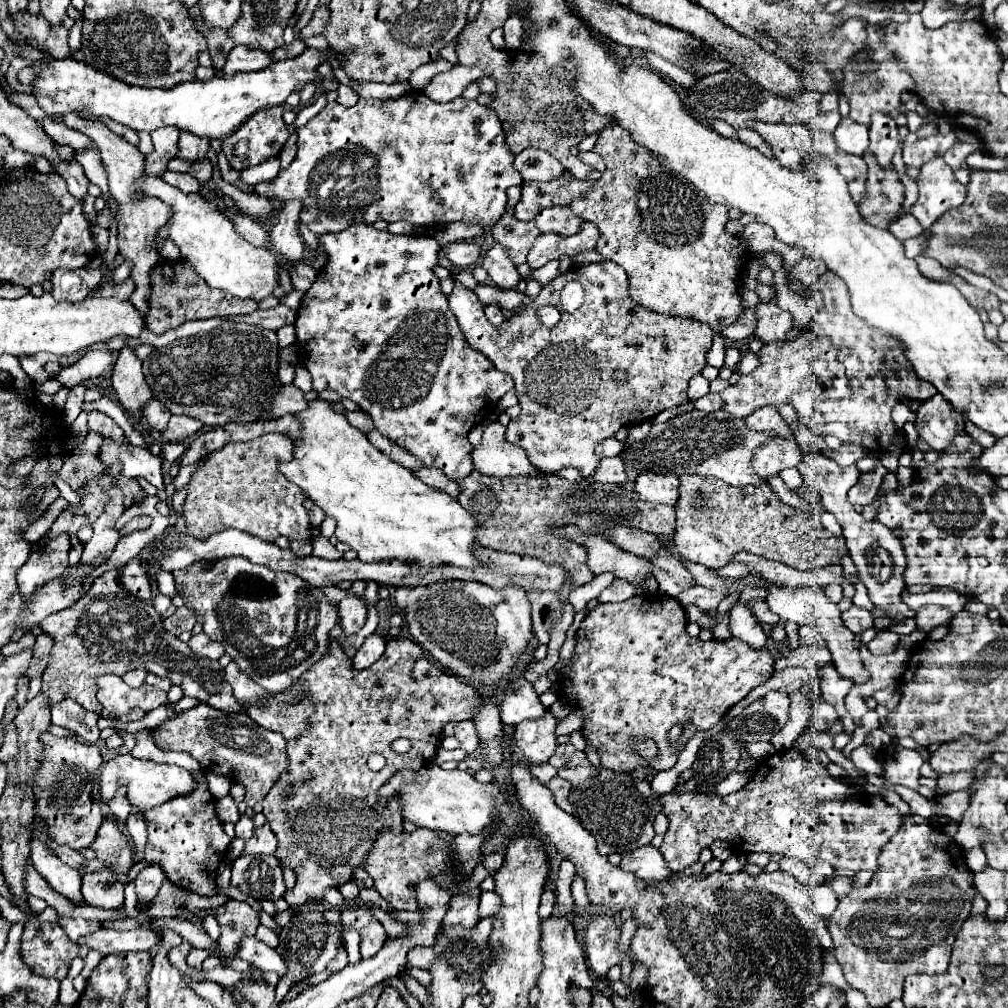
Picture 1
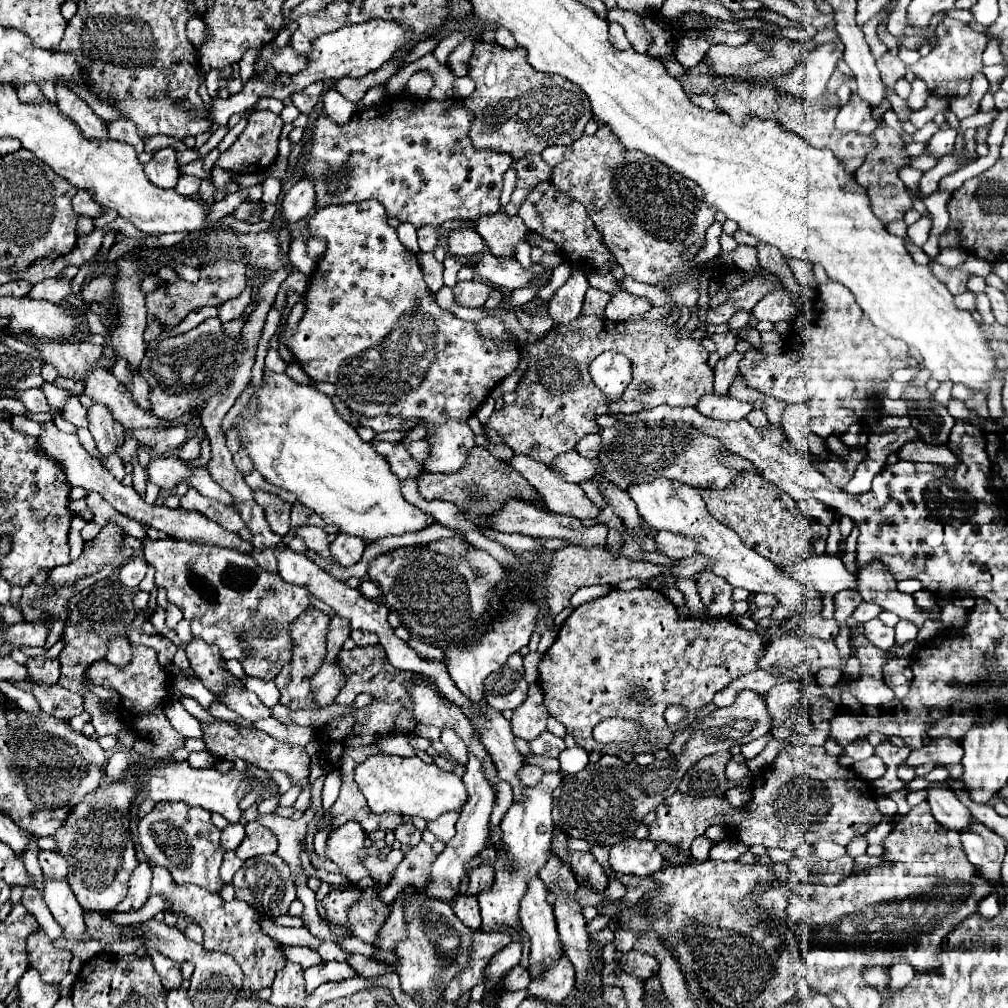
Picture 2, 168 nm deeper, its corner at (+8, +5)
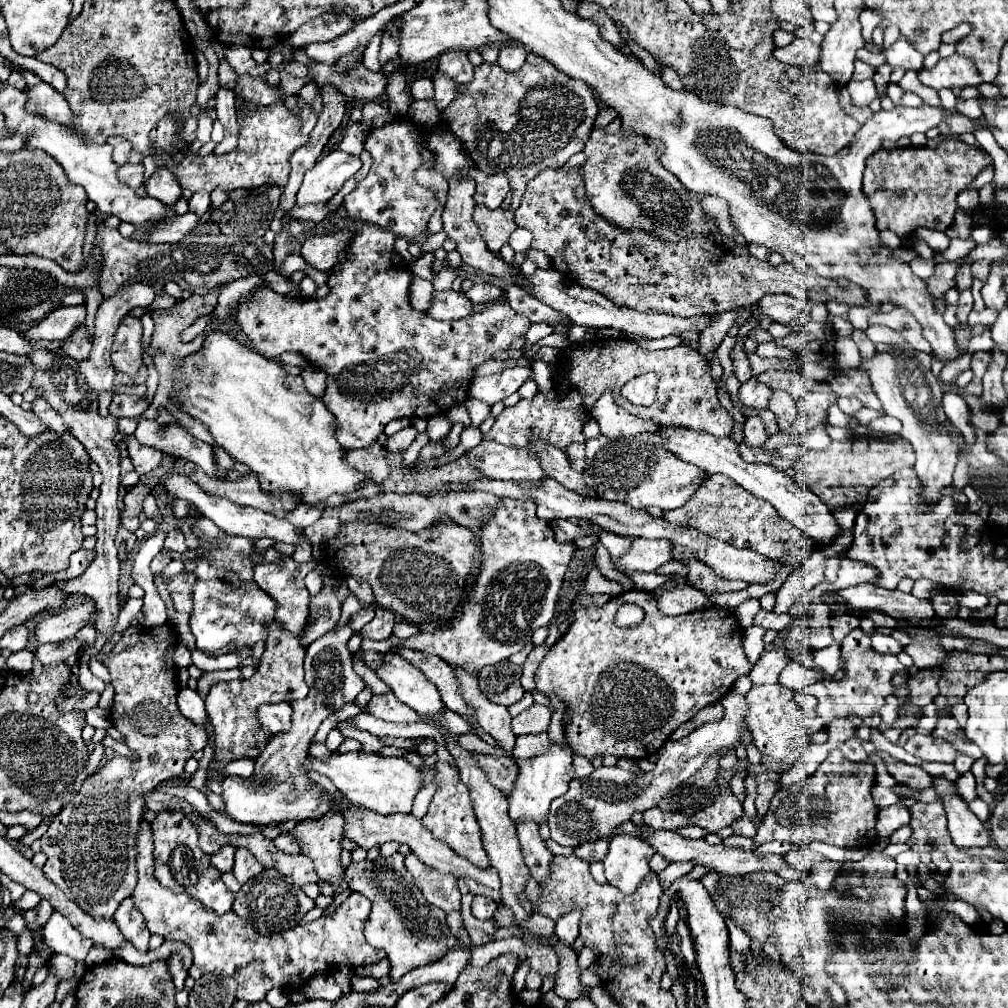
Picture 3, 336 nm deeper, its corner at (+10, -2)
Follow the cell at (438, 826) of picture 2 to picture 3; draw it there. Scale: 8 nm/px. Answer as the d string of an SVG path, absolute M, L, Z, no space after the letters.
M437 761L435 769L437 769L435 781L441 785L441 789L433 795L429 811L421 819L423 825L433 833L435 839L447 843L457 855L465 857L467 861L471 861L477 867L489 867L489 857L487 857L487 853L481 845L481 829L477 825L477 817L475 817L475 811L473 811L473 805L471 805L467 785L461 781L457 769L451 767L449 763Z

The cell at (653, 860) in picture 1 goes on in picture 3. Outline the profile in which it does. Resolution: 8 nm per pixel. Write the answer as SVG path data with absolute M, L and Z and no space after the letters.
M615 835L609 843L609 853L603 859L607 881L623 893L633 893L651 873L649 861L653 855L653 847L639 837Z

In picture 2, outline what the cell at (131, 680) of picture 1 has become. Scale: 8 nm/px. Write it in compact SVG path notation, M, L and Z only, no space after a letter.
M119 636L119 638L111 638L113 642L109 642L107 646L107 660L113 664L113 666L127 666L129 660L131 660L131 644L125 636Z

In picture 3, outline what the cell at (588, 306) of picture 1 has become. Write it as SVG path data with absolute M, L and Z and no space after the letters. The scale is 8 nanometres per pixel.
M603 337L603 341L595 339L591 343L577 343L563 349L561 355L563 357L557 359L557 377L553 377L555 397L547 399L543 391L537 391L533 399L521 399L517 405L505 407L485 439L493 439L509 447L529 447L533 441L545 441L563 451L571 443L585 443L583 415L591 415L599 395L609 387L613 391L621 391L629 379L649 371L659 375L657 401L651 407L635 407L627 401L627 411L639 417L655 419L663 425L705 431L715 437L731 435L733 419L719 405L717 385L709 373L709 361L691 347L677 345L665 351L649 351L627 337Z

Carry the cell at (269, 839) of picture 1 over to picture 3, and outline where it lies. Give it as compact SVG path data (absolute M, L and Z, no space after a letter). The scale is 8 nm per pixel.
M239 847L235 853L235 867L233 867L237 881L243 885L249 877L255 877L261 871L263 871L263 865L253 857L253 853L247 847Z

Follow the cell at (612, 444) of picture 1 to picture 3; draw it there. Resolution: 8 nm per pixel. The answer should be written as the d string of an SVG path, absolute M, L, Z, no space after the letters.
M571 445L565 453L573 461L573 465L577 465L577 469L585 469L585 445Z

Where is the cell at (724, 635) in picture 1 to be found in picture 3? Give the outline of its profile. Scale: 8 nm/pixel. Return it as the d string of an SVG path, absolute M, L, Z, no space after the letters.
M691 559L685 565L689 568L689 575L687 575L689 583L695 589L699 589L699 591L703 591L707 595L729 593L729 591L735 591L735 589L745 589L749 585L745 581L727 581L727 579L721 579L719 575L715 575L715 571L707 569L705 565L697 563L697 560L694 559Z

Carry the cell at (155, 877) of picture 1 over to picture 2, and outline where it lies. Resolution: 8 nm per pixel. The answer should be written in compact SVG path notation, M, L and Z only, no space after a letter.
M141 862L129 880L129 892L125 900L115 908L117 912L135 912L139 910L147 898L151 888L151 868L147 862Z

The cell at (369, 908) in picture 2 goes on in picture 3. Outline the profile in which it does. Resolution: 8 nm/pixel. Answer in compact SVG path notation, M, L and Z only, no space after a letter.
M141 821L137 833L137 871L139 881L133 891L137 909L143 913L147 929L161 935L163 939L175 939L185 943L193 951L193 963L203 973L223 973L235 977L239 983L237 999L249 1003L265 999L265 993L273 987L303 987L315 973L331 971L335 965L369 965L385 957L383 949L375 949L365 939L365 921L371 913L371 903L361 893L351 893L333 915L319 917L307 925L297 925L293 929L261 935L247 923L243 917L227 911L219 917L211 909L205 909L197 899L187 897L185 893L173 893L163 887L153 875L153 847L151 847L151 827L147 821Z

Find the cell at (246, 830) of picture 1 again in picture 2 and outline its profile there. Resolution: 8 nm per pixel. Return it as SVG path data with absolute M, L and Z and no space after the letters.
M227 824L223 830L221 830L221 840L219 844L223 846L223 850L235 850L241 840L245 836L245 830L243 830L243 824Z

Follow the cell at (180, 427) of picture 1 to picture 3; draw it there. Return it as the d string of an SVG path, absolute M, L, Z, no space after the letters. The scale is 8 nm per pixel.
M133 435L125 437L125 443L127 443L127 451L129 451L129 457L133 459L137 473L151 473L153 469L157 469L163 463L165 455L161 451L141 445Z

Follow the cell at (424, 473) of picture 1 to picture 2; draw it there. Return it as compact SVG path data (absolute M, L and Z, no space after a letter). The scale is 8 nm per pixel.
M373 440L373 448L377 454L381 454L389 466L391 466L391 472L399 478L399 480L405 480L405 478L419 478L423 474L423 468L411 458L411 454L407 454L405 446L401 442L397 444L391 444L391 442L381 442L381 440Z

